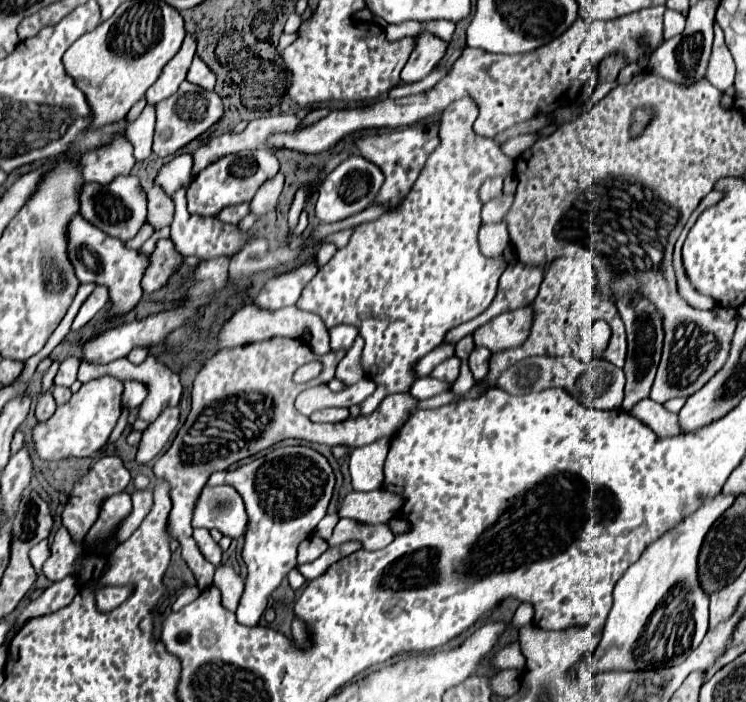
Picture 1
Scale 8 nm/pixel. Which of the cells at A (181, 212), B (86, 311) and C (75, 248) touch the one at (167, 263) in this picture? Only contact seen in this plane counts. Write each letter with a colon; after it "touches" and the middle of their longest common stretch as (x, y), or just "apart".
A: touches (175, 248)
B: apart
C: touches (143, 277)

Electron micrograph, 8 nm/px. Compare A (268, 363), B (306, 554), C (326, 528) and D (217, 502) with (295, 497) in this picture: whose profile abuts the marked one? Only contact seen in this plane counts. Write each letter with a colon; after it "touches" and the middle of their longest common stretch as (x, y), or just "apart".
A: touches (215, 471)
B: touches (298, 546)
C: touches (318, 523)
D: touches (242, 501)

